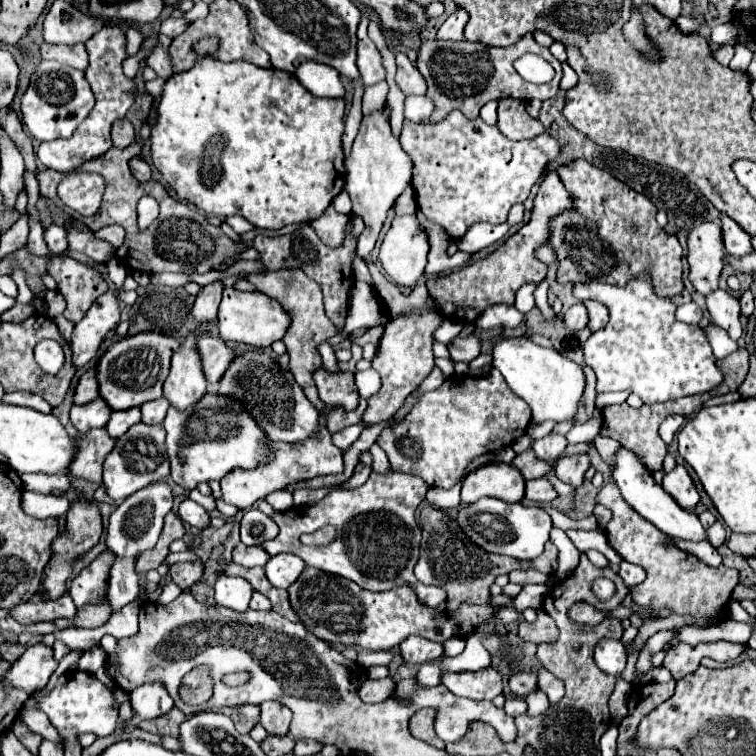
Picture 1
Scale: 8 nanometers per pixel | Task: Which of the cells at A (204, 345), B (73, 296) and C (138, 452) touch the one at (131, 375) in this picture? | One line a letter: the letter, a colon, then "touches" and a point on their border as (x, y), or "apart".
A: apart
B: apart
C: apart

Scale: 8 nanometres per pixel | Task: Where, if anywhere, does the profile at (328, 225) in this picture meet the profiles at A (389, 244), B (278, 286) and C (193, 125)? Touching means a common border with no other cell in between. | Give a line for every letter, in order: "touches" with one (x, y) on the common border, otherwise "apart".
A: apart
B: apart
C: touches (321, 214)

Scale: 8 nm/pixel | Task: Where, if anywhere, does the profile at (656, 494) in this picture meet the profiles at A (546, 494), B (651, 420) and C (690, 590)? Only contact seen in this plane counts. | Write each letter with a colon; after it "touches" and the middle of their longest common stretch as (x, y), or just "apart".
A: apart
B: touches (640, 457)
C: touches (635, 510)

